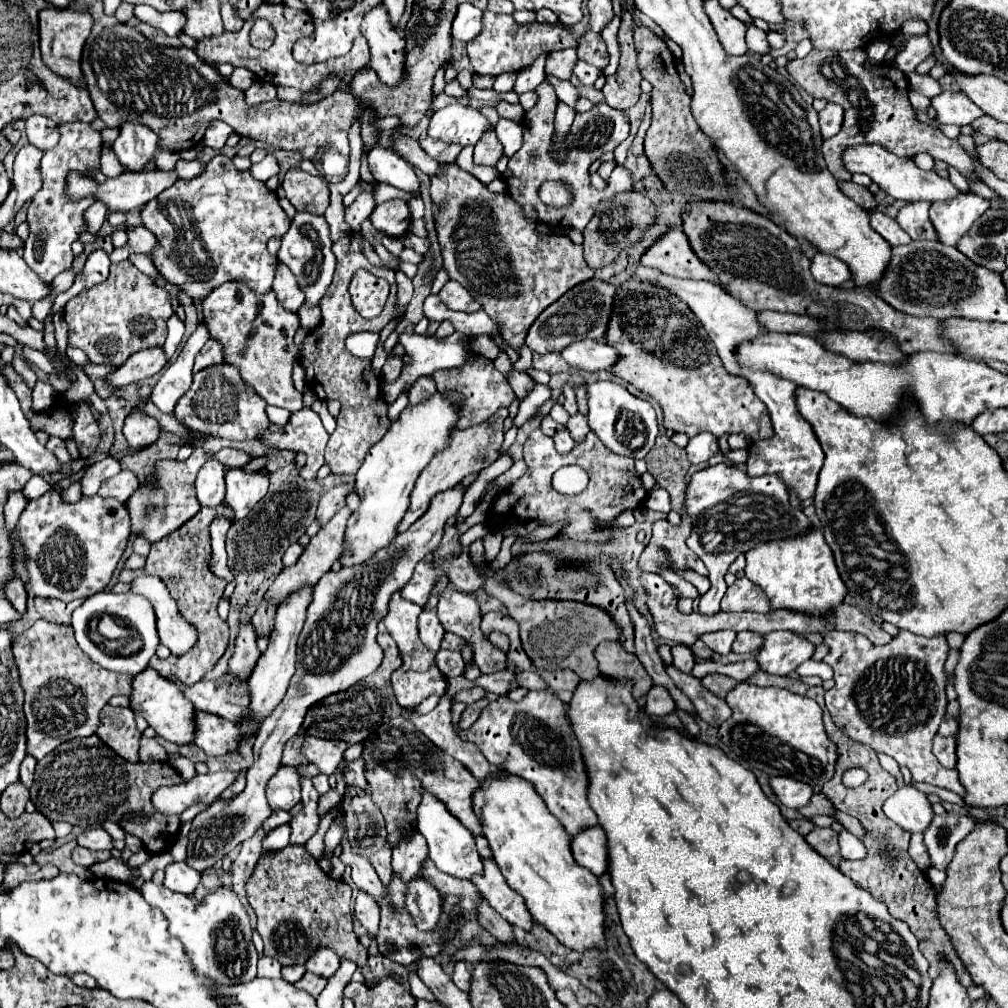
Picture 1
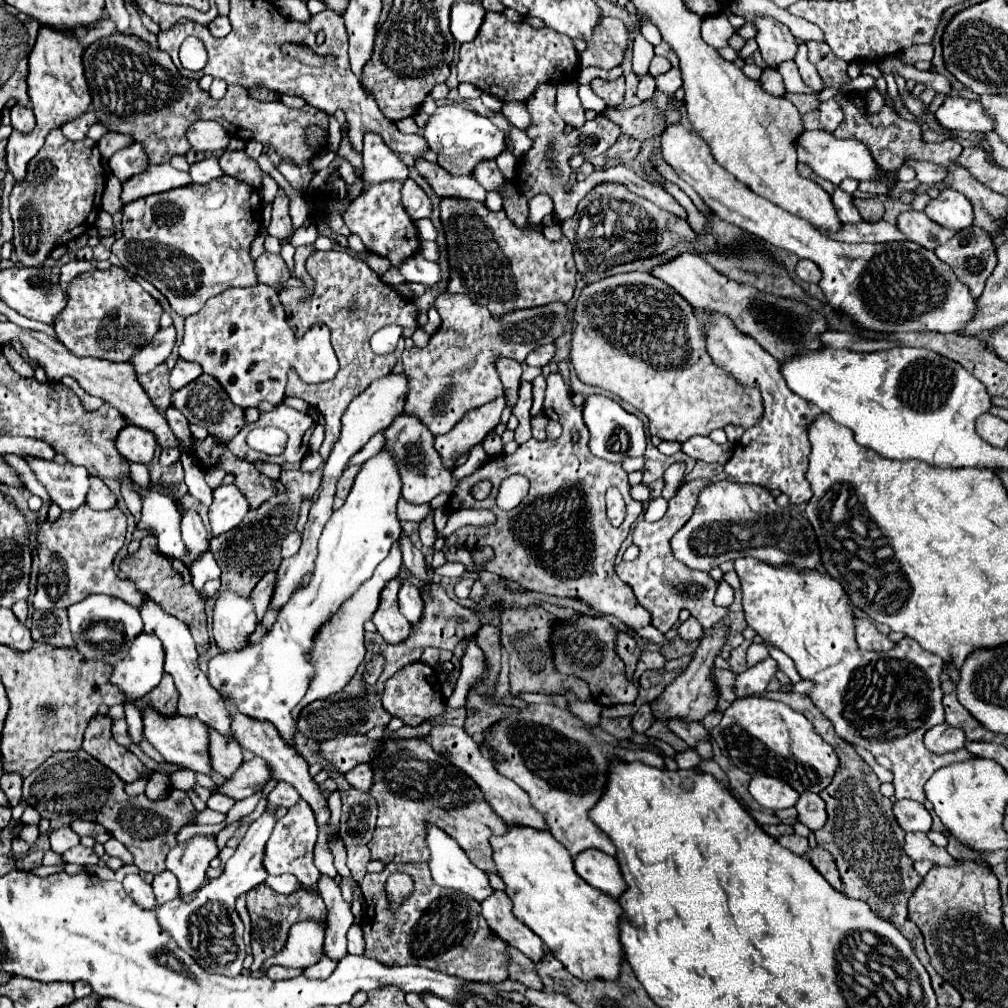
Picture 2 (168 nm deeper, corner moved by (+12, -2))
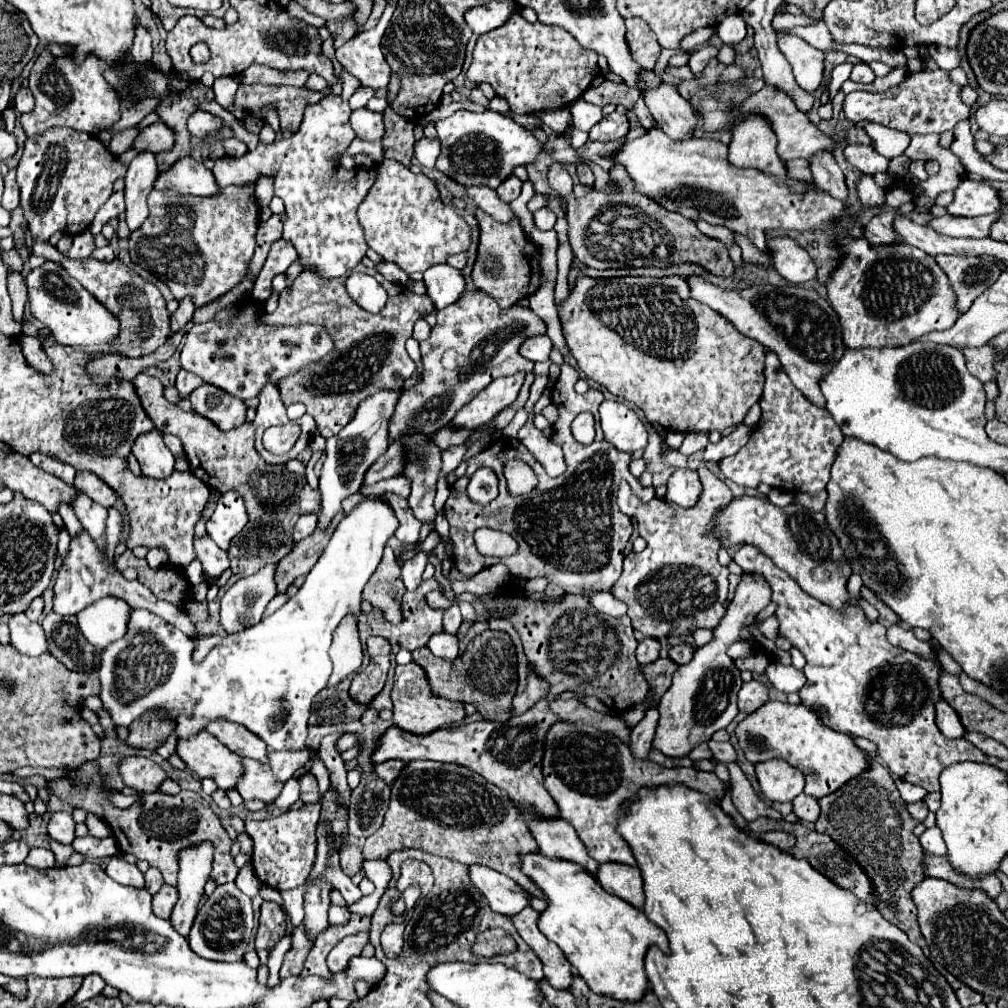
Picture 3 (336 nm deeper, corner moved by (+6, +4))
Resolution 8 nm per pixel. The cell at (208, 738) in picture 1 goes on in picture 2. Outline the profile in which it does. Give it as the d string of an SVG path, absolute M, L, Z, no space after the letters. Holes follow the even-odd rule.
M210 731L210 755L212 769L218 771L224 779L230 779L244 761L240 745L234 739L224 739L224 735L216 735L216 731Z

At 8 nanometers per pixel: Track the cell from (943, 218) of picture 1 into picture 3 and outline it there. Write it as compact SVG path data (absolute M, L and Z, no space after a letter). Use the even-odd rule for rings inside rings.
M964 179L956 191L952 203L946 207L950 215L960 217L980 217L988 213L996 213L1000 207L998 191L972 179Z

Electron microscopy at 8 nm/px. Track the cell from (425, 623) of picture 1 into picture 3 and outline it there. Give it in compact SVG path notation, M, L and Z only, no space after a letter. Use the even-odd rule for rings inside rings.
M420 551L402 563L402 581L406 589L410 591L418 589L418 585L422 583L422 573L424 569L422 569L422 551Z

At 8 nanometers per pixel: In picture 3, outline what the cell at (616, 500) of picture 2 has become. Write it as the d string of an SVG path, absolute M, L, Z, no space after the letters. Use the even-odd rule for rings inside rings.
M706 465L698 467L698 475L702 481L702 497L690 509L682 509L680 505L658 497L642 503L630 491L626 481L622 481L618 489L618 507L622 513L636 519L646 549L642 553L626 555L622 577L614 585L612 593L628 605L632 627L646 637L684 637L690 635L694 627L714 629L726 613L728 567L722 567L716 561L720 541L712 539L704 531L716 509L732 499L732 491Z

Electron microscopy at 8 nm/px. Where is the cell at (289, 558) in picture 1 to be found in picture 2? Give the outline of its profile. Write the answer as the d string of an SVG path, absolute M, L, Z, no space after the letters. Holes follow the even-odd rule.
M292 531L284 541L282 541L282 557L288 559L292 555L296 555L296 551L300 549L302 543L302 535L298 531Z

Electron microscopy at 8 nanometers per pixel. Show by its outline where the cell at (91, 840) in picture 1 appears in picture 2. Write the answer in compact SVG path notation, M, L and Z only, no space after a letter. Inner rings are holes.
M68 825L56 827L54 831L48 833L48 837L50 837L50 847L52 847L52 851L54 851L54 853L60 853L60 855L80 843L80 837L78 837Z

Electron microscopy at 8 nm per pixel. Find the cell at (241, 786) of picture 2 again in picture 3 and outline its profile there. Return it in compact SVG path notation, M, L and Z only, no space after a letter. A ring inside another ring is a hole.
M270 751L268 765L280 781L288 781L300 767L308 763L306 751Z

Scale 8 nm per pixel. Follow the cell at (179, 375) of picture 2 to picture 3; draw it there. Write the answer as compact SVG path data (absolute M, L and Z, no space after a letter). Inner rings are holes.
M180 369L178 377L176 377L176 387L178 387L178 391L180 391L182 397L188 397L200 385L202 385L200 377L194 377L194 373L186 373L184 369Z

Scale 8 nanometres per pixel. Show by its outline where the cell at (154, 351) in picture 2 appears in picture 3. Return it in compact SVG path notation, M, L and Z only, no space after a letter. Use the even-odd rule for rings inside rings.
M190 297L182 299L182 301L180 301L180 307L176 309L176 313L170 317L170 331L172 331L172 333L182 331L182 329L186 327L186 323L192 319L194 309L196 309L196 307L194 307L194 303L190 301Z

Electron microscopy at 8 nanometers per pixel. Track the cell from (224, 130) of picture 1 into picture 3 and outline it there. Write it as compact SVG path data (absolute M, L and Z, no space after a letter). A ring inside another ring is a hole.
M196 111L188 119L188 131L190 131L190 135L194 135L198 139L206 137L208 133L218 131L220 127L222 127L222 119L212 113L206 113L206 111Z

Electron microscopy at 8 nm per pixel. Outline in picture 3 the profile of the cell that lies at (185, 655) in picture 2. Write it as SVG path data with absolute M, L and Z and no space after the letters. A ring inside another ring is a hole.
M210 721L206 731L218 737L230 751L238 753L240 757L250 757L260 763L268 761L266 743L260 737L254 737L254 733L248 733L248 729L242 729L242 725L234 725L234 721Z

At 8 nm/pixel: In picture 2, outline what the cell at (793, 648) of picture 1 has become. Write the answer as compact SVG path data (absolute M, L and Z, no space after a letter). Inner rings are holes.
M768 657L762 663L750 667L748 671L740 673L736 677L736 697L752 697L752 695L762 695L768 681L774 677L774 673L778 671L778 663Z

